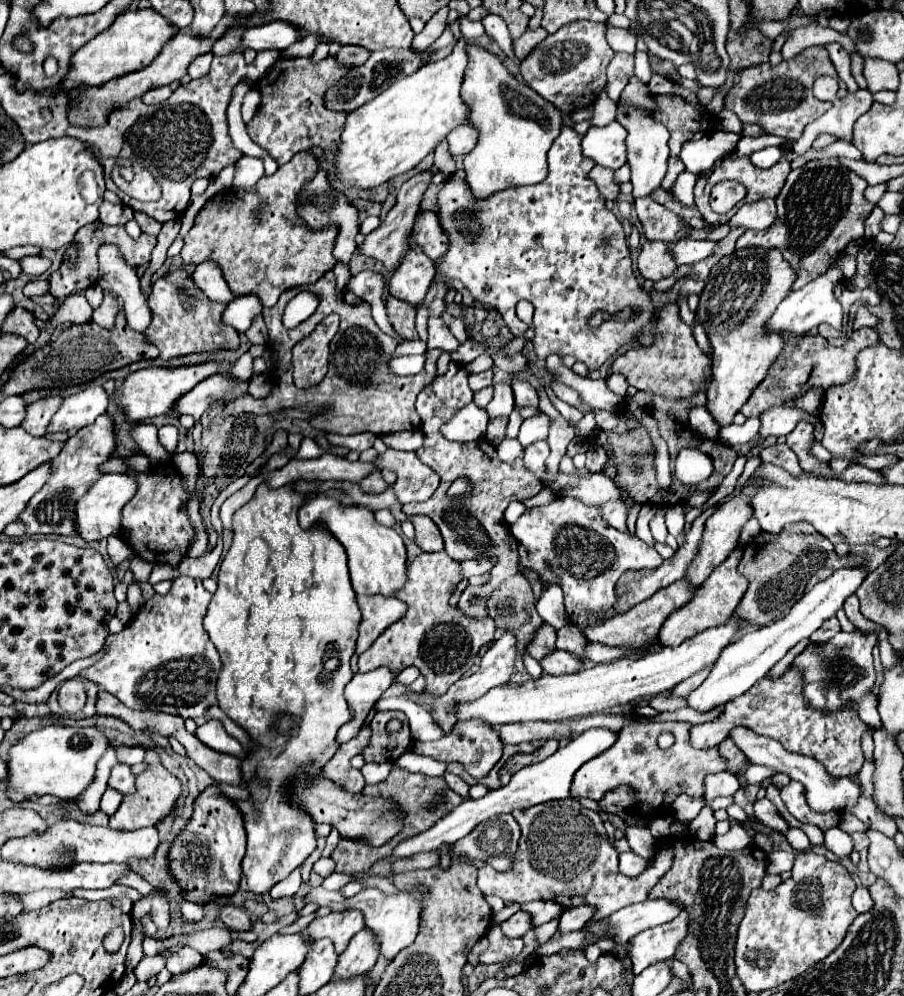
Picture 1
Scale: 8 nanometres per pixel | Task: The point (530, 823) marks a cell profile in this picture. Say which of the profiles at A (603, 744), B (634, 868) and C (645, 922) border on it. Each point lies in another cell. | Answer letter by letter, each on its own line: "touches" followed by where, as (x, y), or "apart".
A: touches (540, 803)
B: touches (627, 875)
C: touches (620, 909)

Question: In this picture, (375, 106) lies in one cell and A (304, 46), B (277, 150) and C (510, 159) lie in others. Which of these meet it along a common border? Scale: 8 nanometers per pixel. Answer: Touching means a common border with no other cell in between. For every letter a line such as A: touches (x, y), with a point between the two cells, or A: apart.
A: apart
B: touches (342, 131)
C: touches (462, 83)

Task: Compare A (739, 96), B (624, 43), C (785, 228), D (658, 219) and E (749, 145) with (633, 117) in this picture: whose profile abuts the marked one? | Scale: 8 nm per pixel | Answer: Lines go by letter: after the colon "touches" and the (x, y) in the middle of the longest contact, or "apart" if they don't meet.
A: apart
B: apart
C: apart
D: touches (641, 196)
E: apart

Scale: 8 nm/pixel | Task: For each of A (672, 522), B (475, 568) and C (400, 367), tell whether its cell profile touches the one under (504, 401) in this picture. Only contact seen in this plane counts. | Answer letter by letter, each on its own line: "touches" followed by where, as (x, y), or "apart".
A: apart
B: apart
C: apart

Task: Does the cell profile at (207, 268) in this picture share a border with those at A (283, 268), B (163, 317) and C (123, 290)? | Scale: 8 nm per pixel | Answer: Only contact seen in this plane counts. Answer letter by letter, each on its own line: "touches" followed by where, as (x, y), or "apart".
A: touches (222, 273)
B: touches (204, 293)
C: apart

